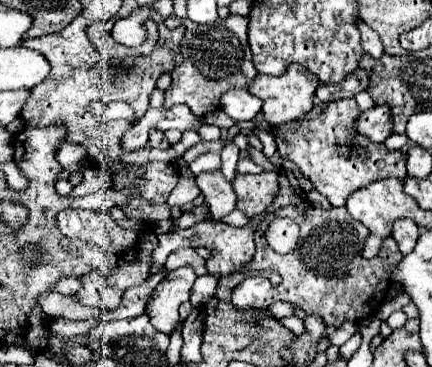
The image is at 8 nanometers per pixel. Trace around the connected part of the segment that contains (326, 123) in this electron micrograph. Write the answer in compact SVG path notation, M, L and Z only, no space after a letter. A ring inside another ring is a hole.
M344 99L336 103L322 103L322 109L316 105L300 121L274 127L280 155L294 161L296 167L312 181L316 191L320 191L332 203L332 207L344 207L346 199L354 191L374 181L386 177L406 177L406 157L402 151L388 151L384 145L374 145L372 141L366 141L366 137L352 135L358 115L360 111L356 107L356 101ZM352 149L364 149L366 153L360 155Z

